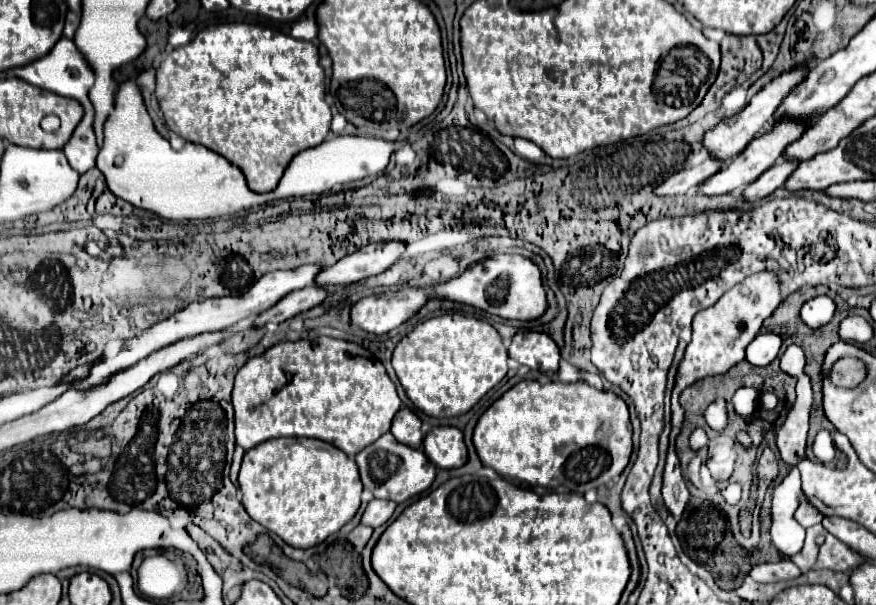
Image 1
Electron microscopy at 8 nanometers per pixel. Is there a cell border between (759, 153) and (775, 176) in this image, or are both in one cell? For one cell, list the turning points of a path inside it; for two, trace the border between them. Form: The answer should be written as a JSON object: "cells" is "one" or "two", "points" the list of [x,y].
{"cells":"two","points":[[741,192],[742,189],[745,189],[749,184],[757,180],[762,173],[769,170],[774,163],[785,158]]}

